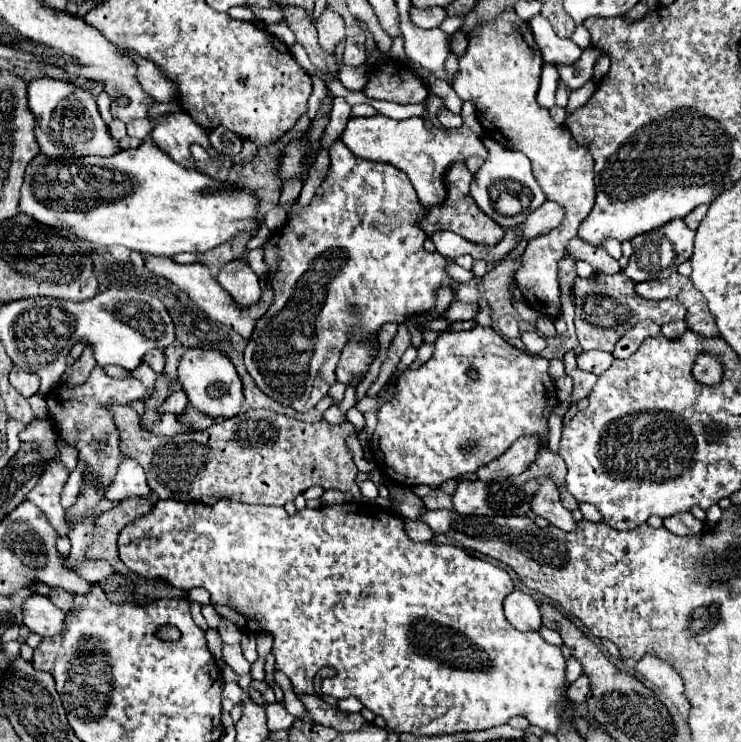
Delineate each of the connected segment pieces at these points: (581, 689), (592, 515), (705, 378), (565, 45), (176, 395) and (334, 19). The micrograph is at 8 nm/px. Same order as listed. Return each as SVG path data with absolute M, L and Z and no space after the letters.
M580 675L568 689L568 697L574 701L574 703L584 703L586 697L590 693L590 677L588 675Z
M582 503L582 505L580 505L580 511L582 511L582 517L584 517L586 521L590 521L590 523L602 523L602 515L600 515L600 511L596 511L594 505Z
M702 353L696 357L694 361L694 379L706 387L712 387L712 385L718 385L722 381L722 375L724 375L724 369L722 369L722 363L716 355L710 355L710 353Z
M534 15L528 21L534 41L540 47L540 53L546 63L556 63L556 65L574 65L580 59L582 49L572 43L570 39L560 39L550 21L544 15Z
M174 389L170 393L170 397L164 401L164 405L160 407L160 413L174 413L174 415L180 415L186 407L186 393L182 389Z
M324 11L316 23L316 29L318 29L318 41L320 41L320 47L334 55L334 49L336 45L344 39L344 21L342 17L338 17L338 13L334 11Z

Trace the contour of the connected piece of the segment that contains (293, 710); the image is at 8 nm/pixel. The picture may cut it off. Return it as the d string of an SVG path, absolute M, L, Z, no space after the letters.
M274 673L274 681L282 687L282 691L284 691L284 701L286 701L286 711L290 713L290 715L294 715L294 717L298 717L298 719L304 719L304 721L310 721L310 715L308 715L308 711L306 711L306 707L304 707L304 703L296 697L296 693L292 691L292 685L290 685L290 681L286 681L284 677L282 677L282 673Z

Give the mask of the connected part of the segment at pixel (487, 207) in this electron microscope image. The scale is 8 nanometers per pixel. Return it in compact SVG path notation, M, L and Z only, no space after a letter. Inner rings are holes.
M482 139L482 141L484 141L484 145L490 149L490 157L488 157L488 159L484 161L484 165L474 173L474 181L472 181L472 185L470 185L470 195L472 195L472 199L476 201L476 205L478 205L492 221L496 221L502 229L512 229L512 227L524 223L526 217L528 217L532 211L536 211L536 209L546 201L546 195L544 195L544 191L540 189L540 185L536 183L536 179L534 179L534 175L532 175L532 169L530 169L530 161L528 161L526 155L522 155L522 153L518 153L518 151L504 149L502 145L498 145L498 143L492 141L492 139ZM502 193L508 193L508 195L512 195L514 199L518 199L520 205L522 205L522 211L516 213L516 215L508 215L508 217L506 217L506 215L500 215L500 213L498 213L498 207L496 207L496 201L498 201L498 197L500 197Z

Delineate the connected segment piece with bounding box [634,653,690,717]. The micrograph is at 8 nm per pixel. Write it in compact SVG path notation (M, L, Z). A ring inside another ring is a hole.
M646 653L634 667L642 677L646 677L650 683L654 683L664 695L668 695L672 699L674 705L678 705L678 711L688 717L688 709L690 703L684 697L684 685L680 675L676 673L676 669L672 665L668 665L664 659L654 657L650 653Z

